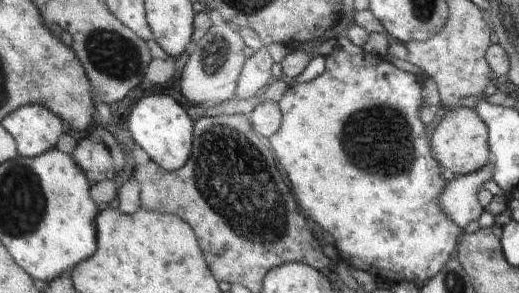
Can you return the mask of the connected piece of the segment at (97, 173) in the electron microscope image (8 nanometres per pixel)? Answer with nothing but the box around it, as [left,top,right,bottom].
[73,137,115,183]

